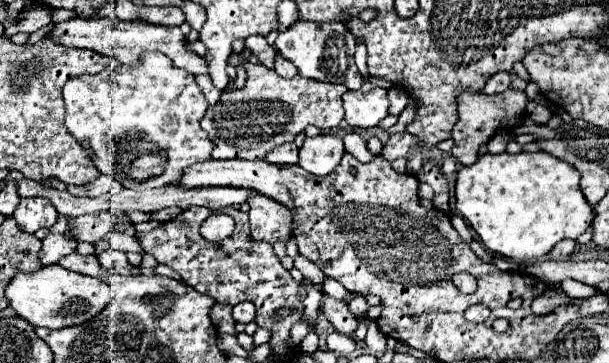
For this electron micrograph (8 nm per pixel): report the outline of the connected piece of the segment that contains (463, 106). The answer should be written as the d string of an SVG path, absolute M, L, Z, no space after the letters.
M466 88L458 96L458 122L452 130L452 138L454 138L452 158L464 166L470 166L478 158L480 144L486 144L494 134L512 130L524 118L526 104L528 104L528 98L526 98L524 90L512 90L510 88L502 94L486 96L484 92L472 92Z

